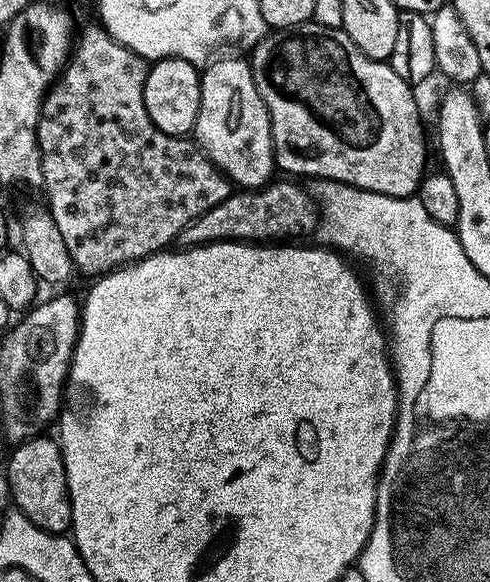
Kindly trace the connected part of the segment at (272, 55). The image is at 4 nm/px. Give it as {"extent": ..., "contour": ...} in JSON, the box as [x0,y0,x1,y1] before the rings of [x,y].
{"extent":[249,23,428,197],"contour":[[[307,23],[292,29],[280,29],[267,32],[266,36],[253,46],[249,54],[250,70],[256,83],[256,91],[260,91],[260,99],[264,99],[264,107],[268,109],[270,126],[272,127],[272,143],[274,144],[274,164],[283,174],[324,181],[339,181],[345,185],[355,185],[368,191],[376,191],[380,195],[393,197],[413,197],[418,192],[418,185],[428,172],[426,166],[426,129],[422,126],[422,117],[418,114],[418,101],[414,98],[411,82],[400,79],[396,71],[385,61],[368,59],[343,29],[333,29],[323,25]]]}

